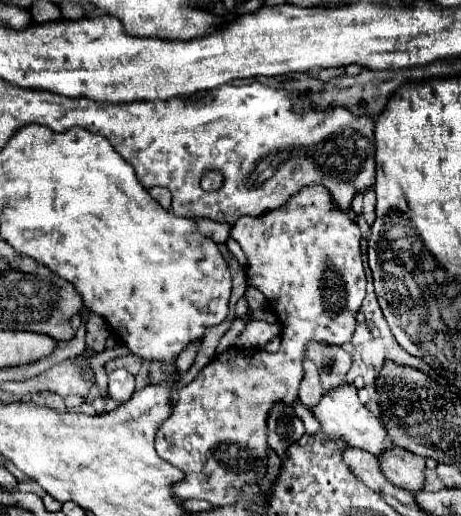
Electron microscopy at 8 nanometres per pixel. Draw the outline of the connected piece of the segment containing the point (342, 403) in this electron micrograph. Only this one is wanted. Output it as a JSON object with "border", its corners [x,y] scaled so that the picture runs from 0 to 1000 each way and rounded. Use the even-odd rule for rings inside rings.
{"border":[[[738,746],[738,754],[720,754],[720,762],[707,762],[694,785],[677,793],[677,800],[698,820],[703,839],[711,839],[716,847],[742,847],[764,866],[803,874],[811,882],[833,882],[842,870],[855,866],[855,859],[842,851],[833,816],[777,773],[777,758],[768,746]]]}

